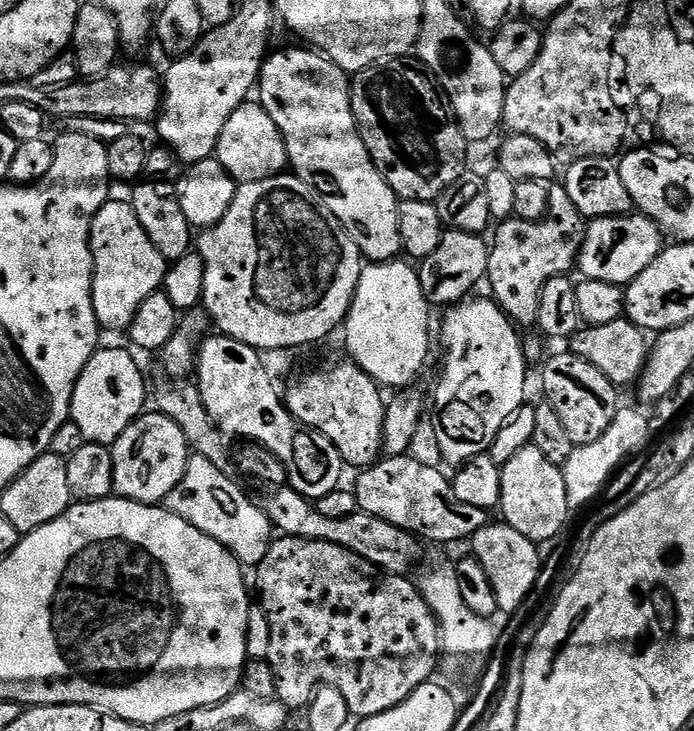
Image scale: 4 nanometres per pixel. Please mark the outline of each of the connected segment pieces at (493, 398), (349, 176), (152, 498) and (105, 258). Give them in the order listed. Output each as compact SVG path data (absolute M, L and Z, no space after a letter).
M469 298L449 307L444 316L444 373L440 376L440 385L436 388L436 413L431 413L432 432L436 435L436 444L440 452L452 463L459 466L464 461L483 456L491 449L498 430L505 422L525 407L524 383L528 380L529 365L524 358L524 345L517 325L508 319L495 300Z
M308 46L300 47L304 48L288 48L285 52L273 51L265 59L263 66L260 68L258 103L264 107L266 114L270 114L270 118L274 118L274 126L278 126L278 130L282 134L284 145L288 151L288 163L291 171L297 178L302 182L306 182L319 194L324 205L330 210L330 214L334 214L334 218L338 218L338 222L350 234L350 238L358 246L361 257L368 262L391 262L397 259L402 252L402 234L398 230L398 197L394 194L394 190L390 190L390 186L382 178L380 171L374 166L374 162L370 158L370 154L366 150L366 146L356 129L356 120L352 116L352 90L349 73L343 72L334 61L329 60L327 56L321 54L319 51L313 50Z
M145 411L111 445L114 458L114 492L125 500L136 500L139 504L160 506L167 501L170 490L182 482L190 459L186 434L178 430L162 413Z
M112 198L103 204L92 219L92 301L101 329L127 330L134 322L134 314L138 314L138 306L150 294L161 291L168 265L154 242L146 238L131 203Z

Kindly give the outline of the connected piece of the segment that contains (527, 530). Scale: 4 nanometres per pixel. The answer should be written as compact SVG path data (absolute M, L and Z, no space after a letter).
M531 443L518 450L510 462L503 464L500 473L502 498L498 512L504 515L501 516L503 523L534 542L554 539L563 530L570 515L562 469L554 466L554 462L546 459Z

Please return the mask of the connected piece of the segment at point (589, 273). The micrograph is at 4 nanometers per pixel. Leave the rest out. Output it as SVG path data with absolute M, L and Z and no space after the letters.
M629 214L588 220L580 247L578 272L586 280L627 286L660 257L665 247L664 233L649 216Z

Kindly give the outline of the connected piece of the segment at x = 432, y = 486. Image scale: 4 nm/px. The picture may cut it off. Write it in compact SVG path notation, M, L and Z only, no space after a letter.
M412 454L389 456L377 460L371 468L363 469L354 485L357 509L411 532L424 542L433 540L436 544L452 544L455 540L471 541L478 530L490 523L490 513L478 510L478 506L458 502L451 479L414 457Z

